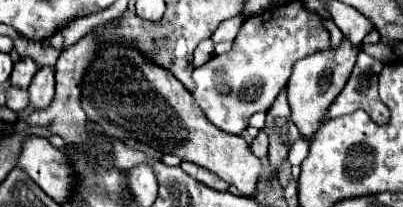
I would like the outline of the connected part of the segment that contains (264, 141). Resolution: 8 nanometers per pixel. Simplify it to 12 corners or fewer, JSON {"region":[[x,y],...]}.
{"region":[[260,131],[250,149],[258,157],[268,155],[268,135]]}

